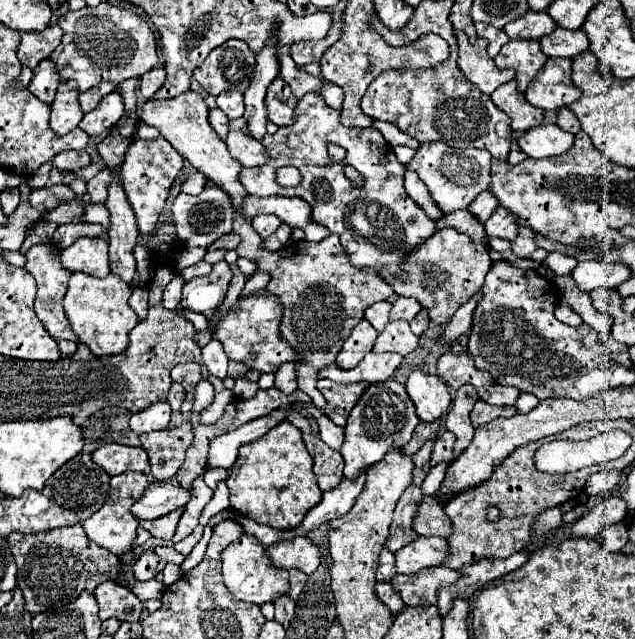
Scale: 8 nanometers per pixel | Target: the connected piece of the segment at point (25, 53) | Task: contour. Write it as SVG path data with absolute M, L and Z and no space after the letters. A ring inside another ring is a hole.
M51 25L41 33L21 33L21 45L19 45L19 61L25 67L35 67L39 61L51 57L51 53L61 43L63 29L59 25Z

